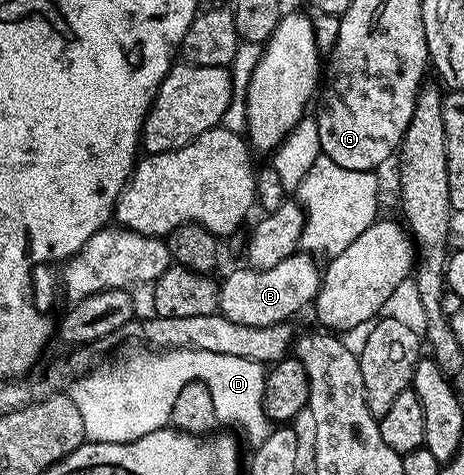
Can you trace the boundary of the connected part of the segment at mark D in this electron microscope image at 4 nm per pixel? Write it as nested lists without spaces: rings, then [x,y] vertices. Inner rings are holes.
[[[158,349],[154,355],[134,355],[123,367],[111,371],[94,369],[75,378],[69,384],[71,401],[80,409],[84,433],[91,443],[131,443],[153,431],[161,431],[170,422],[172,404],[180,389],[199,381],[212,393],[212,405],[220,417],[231,415],[238,419],[238,427],[246,434],[250,445],[257,445],[268,437],[272,421],[264,409],[264,385],[267,368],[244,357],[228,357],[224,353],[204,353],[200,349]]]

